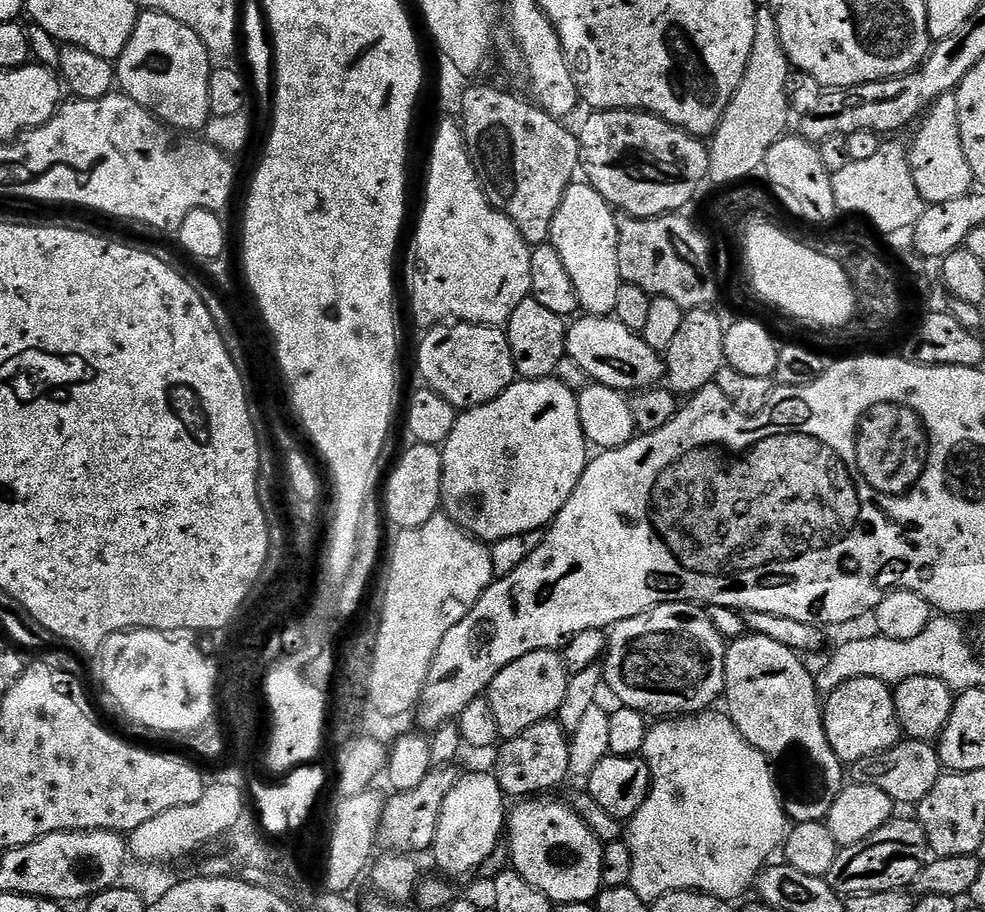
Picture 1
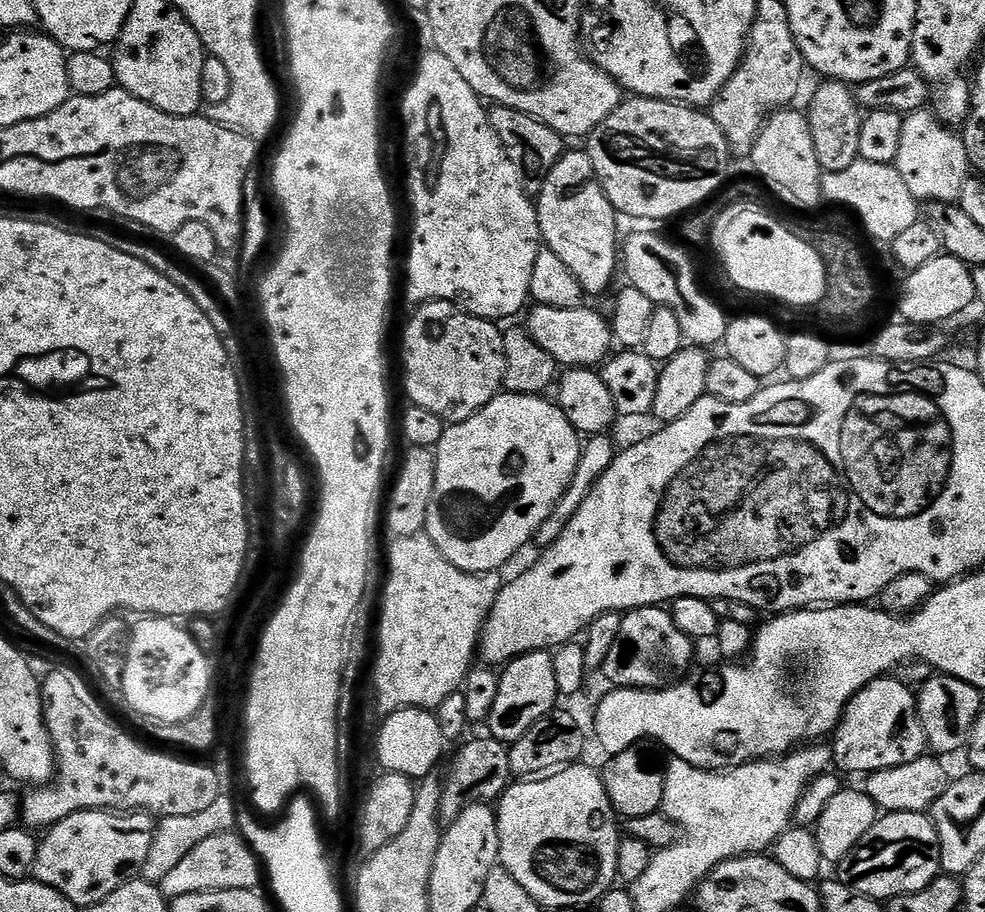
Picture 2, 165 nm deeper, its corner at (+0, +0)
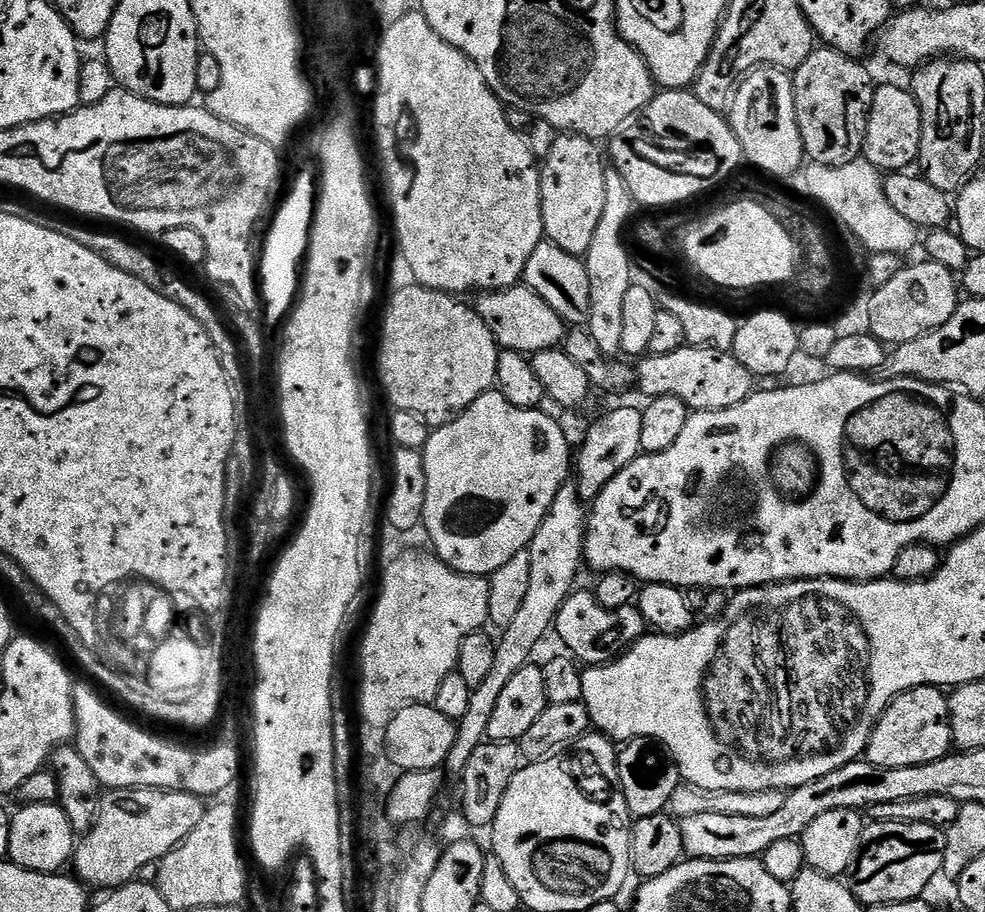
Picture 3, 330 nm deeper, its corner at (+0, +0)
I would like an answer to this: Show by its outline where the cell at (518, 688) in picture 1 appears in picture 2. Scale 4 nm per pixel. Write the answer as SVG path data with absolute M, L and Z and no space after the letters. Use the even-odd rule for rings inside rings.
M545 650L522 654L503 665L498 682L498 698L486 721L487 731L492 739L511 746L518 738L522 738L522 734L526 734L526 730L530 730L530 726L534 726L534 722L553 712L557 707L556 700L560 699L552 652Z

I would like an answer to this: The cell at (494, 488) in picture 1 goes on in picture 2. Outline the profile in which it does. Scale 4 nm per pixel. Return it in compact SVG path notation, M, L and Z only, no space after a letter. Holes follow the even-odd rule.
M504 392L495 396L487 406L478 414L466 418L457 424L448 424L444 429L442 438L436 444L434 455L436 457L436 477L434 478L434 494L430 498L430 510L428 511L427 536L432 539L434 546L442 550L442 554L458 570L467 572L500 572L503 564L508 564L527 544L531 545L536 538L538 526L550 518L554 506L562 498L562 494L570 486L574 478L574 470L578 470L578 458L582 447L581 433L576 431L573 424L566 418L566 414L561 410L559 403L552 404L543 395L523 396L513 392Z

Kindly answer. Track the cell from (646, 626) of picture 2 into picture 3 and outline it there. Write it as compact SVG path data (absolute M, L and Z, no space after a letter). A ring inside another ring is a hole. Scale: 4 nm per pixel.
M574 590L566 598L562 610L556 616L554 625L555 635L560 635L560 640L565 644L567 651L581 665L595 666L609 664L624 655L634 642L638 642L646 635L646 625L639 608L629 606L610 610L603 608L598 602L595 591L580 592Z

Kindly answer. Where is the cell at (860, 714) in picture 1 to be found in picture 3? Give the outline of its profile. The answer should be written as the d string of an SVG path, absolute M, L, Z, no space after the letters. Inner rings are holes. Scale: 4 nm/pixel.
M925 686L912 688L901 696L895 696L892 705L882 714L882 718L874 726L872 737L868 743L866 759L874 766L922 766L926 762L934 762L938 758L949 755L953 751L952 731L948 721L948 696L939 688Z

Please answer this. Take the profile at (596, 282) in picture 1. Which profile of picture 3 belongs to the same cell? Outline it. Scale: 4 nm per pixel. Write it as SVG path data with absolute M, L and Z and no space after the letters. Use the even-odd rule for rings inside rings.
M571 134L557 135L550 154L543 157L540 168L540 193L542 194L542 222L547 243L557 244L566 254L583 257L594 242L594 230L598 230L598 221L606 207L606 156L601 145L584 136Z

